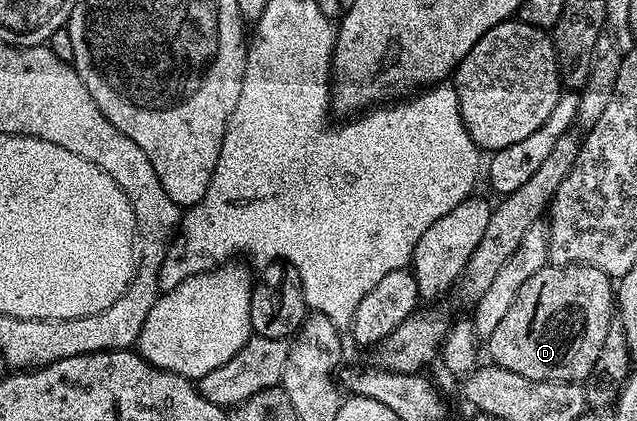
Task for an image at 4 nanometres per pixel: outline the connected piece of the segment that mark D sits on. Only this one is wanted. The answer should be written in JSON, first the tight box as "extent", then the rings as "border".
{"extent":[487,264,615,382],"border":[[[559,264],[556,266],[546,266],[540,268],[535,274],[531,274],[531,278],[527,278],[527,282],[523,282],[523,286],[519,290],[519,294],[515,294],[515,302],[511,302],[511,306],[507,306],[507,314],[503,314],[499,326],[495,326],[495,334],[487,337],[489,344],[488,359],[494,364],[498,364],[503,370],[511,370],[511,374],[521,374],[523,378],[531,378],[532,380],[571,380],[574,382],[584,382],[591,374],[595,360],[599,356],[599,350],[603,347],[603,338],[606,337],[609,325],[614,321],[615,314],[615,284],[609,275],[603,270],[599,270],[590,264]]]}

